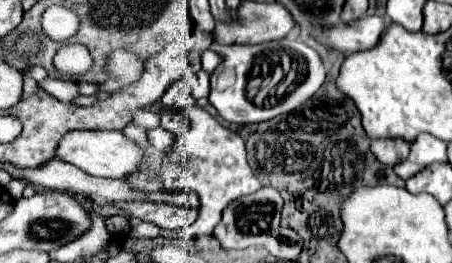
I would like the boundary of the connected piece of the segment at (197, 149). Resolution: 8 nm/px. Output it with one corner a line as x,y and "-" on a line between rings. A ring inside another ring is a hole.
192,106
188,110
164,110
162,112
162,128
172,132
174,143
172,150
166,152
162,168
158,170
158,176
162,180
162,186
196,186
196,194
200,194
200,214
196,222
182,230
162,230
156,224
138,224
134,230
130,230
130,236
134,238
180,238
184,242
190,242
192,238
200,234
212,234
216,222
220,222
220,214
228,202
252,194
258,188
262,188
260,180
252,174
248,162
246,162
246,148
244,140
230,132
228,128
220,126
204,108

